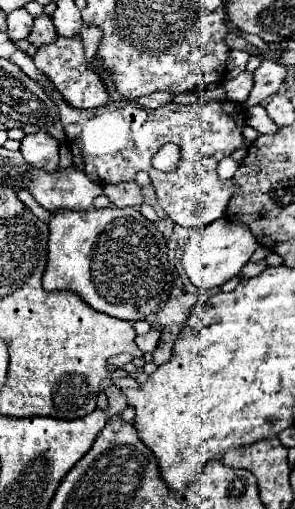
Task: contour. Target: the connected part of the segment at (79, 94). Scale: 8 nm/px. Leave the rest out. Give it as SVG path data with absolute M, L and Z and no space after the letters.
M58 37L56 43L52 43L50 47L40 47L36 51L34 65L50 81L50 87L54 91L58 91L60 97L70 107L76 107L76 109L94 109L94 107L102 107L102 105L108 103L108 93L106 93L104 83L100 81L100 77L92 69L86 67L84 45L82 45L80 37L74 37L74 39Z

